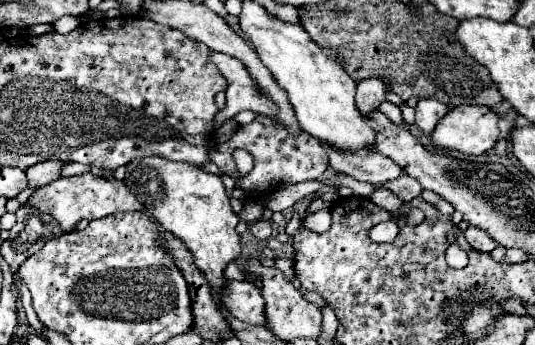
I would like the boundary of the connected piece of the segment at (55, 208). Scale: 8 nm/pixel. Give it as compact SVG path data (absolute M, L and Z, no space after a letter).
M83 173L83 175L75 175L75 177L67 177L67 179L57 179L53 183L49 183L47 187L39 187L27 201L27 205L35 207L41 213L49 213L51 217L55 217L55 221L59 223L59 227L63 231L73 231L75 225L81 219L101 219L107 217L115 211L141 211L143 205L131 195L131 191L127 189L127 185L123 181L117 179L103 179L99 175L93 173Z

